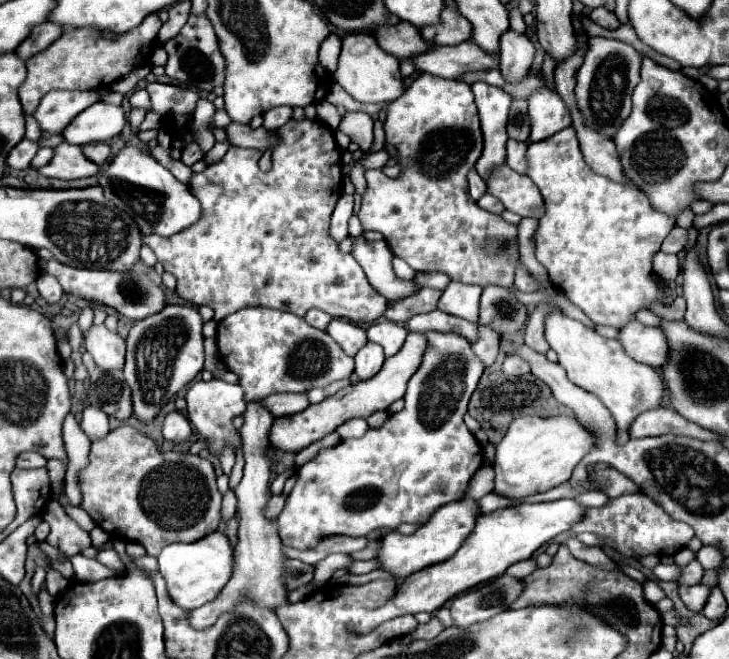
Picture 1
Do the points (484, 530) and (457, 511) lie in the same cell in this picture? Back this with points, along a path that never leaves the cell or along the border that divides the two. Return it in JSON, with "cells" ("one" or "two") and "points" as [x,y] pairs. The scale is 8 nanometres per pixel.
{"cells":"two","points":[[436,563],[442,563],[453,557],[459,550],[459,547],[465,542],[469,533],[475,528],[480,514]]}

